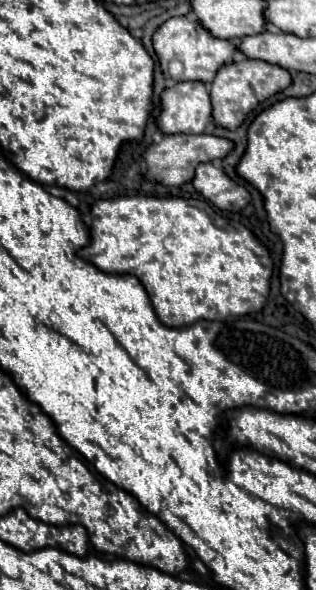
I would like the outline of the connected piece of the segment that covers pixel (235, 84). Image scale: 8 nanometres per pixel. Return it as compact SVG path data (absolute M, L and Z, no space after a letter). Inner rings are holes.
M243 58L243 60L237 60L233 64L227 64L217 72L217 76L211 84L213 120L227 130L237 130L249 112L253 112L267 98L285 90L291 82L293 82L293 78L291 78L289 70L279 68L277 64L267 64L263 60Z

